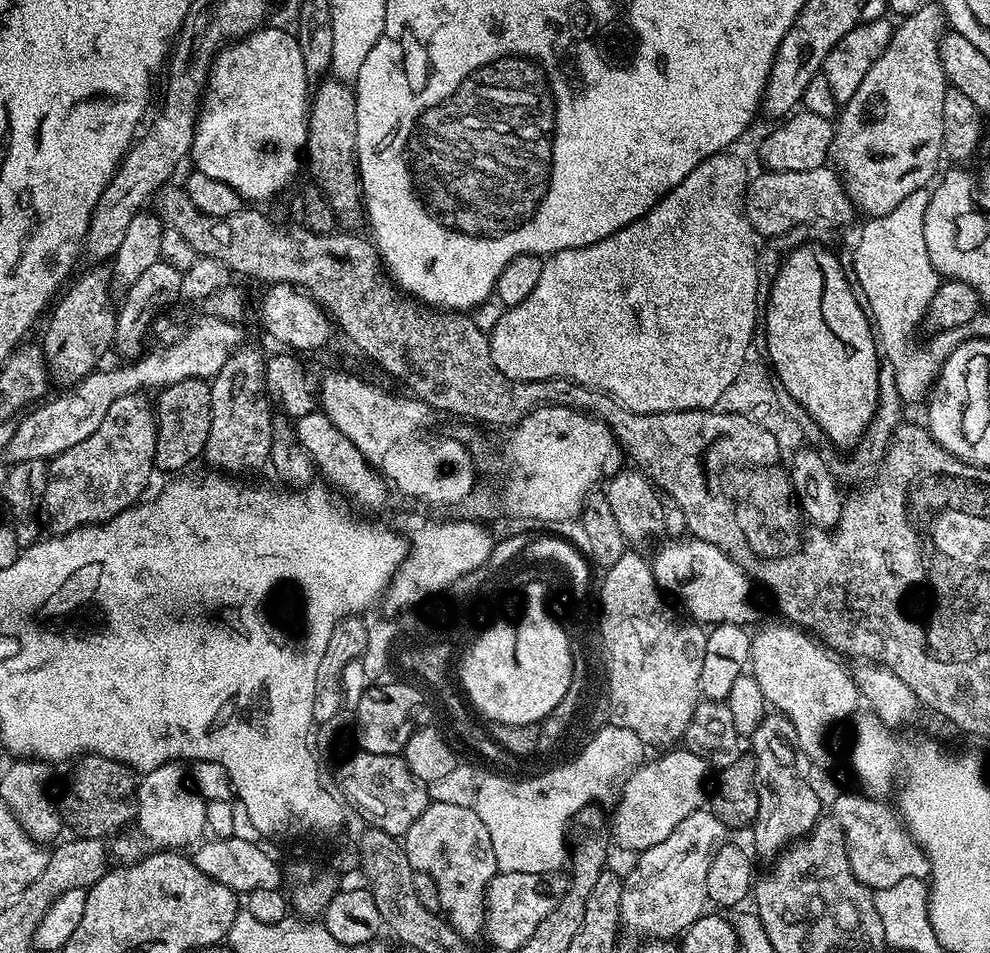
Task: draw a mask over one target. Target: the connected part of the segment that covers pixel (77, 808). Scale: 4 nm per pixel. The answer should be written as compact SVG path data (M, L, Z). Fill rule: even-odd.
M87 753L75 763L68 790L60 798L58 811L63 825L85 839L103 839L136 816L135 769L105 756Z

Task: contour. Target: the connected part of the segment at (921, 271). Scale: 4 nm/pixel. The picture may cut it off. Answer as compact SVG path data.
M919 188L886 215L867 219L852 252L852 268L850 264L853 279L873 322L879 351L887 367L889 364L895 373L894 384L908 404L916 404L929 395L940 368L958 343L957 329L945 328L937 331L937 336L925 348L906 349L906 334L914 330L916 312L931 307L937 286L942 282L930 262L922 231L930 196L928 188Z

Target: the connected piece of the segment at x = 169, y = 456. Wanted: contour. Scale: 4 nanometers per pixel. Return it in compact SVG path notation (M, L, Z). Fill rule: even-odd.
M190 378L186 382L171 384L155 397L156 409L156 468L164 472L176 472L187 464L192 464L203 457L204 447L212 425L212 385L207 380Z

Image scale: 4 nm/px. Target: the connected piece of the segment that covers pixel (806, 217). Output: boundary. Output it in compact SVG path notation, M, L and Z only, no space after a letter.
M823 165L802 172L762 172L749 181L744 201L747 217L759 237L787 235L794 227L812 220L846 224L856 215L856 207L833 167Z

